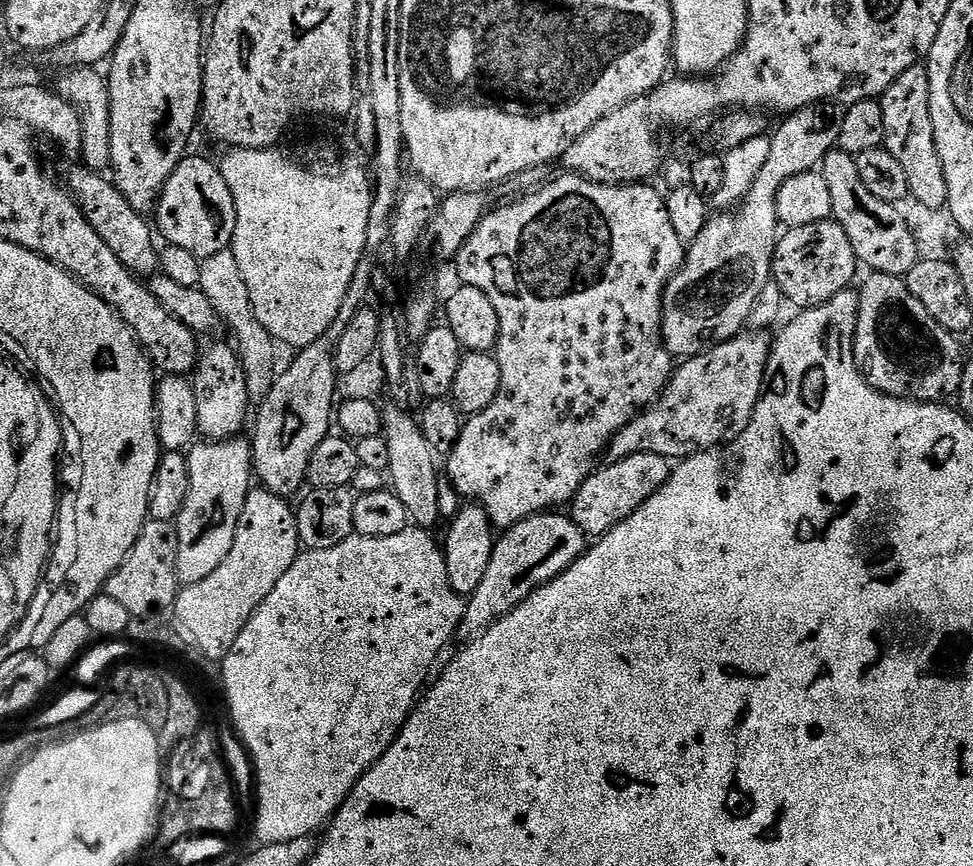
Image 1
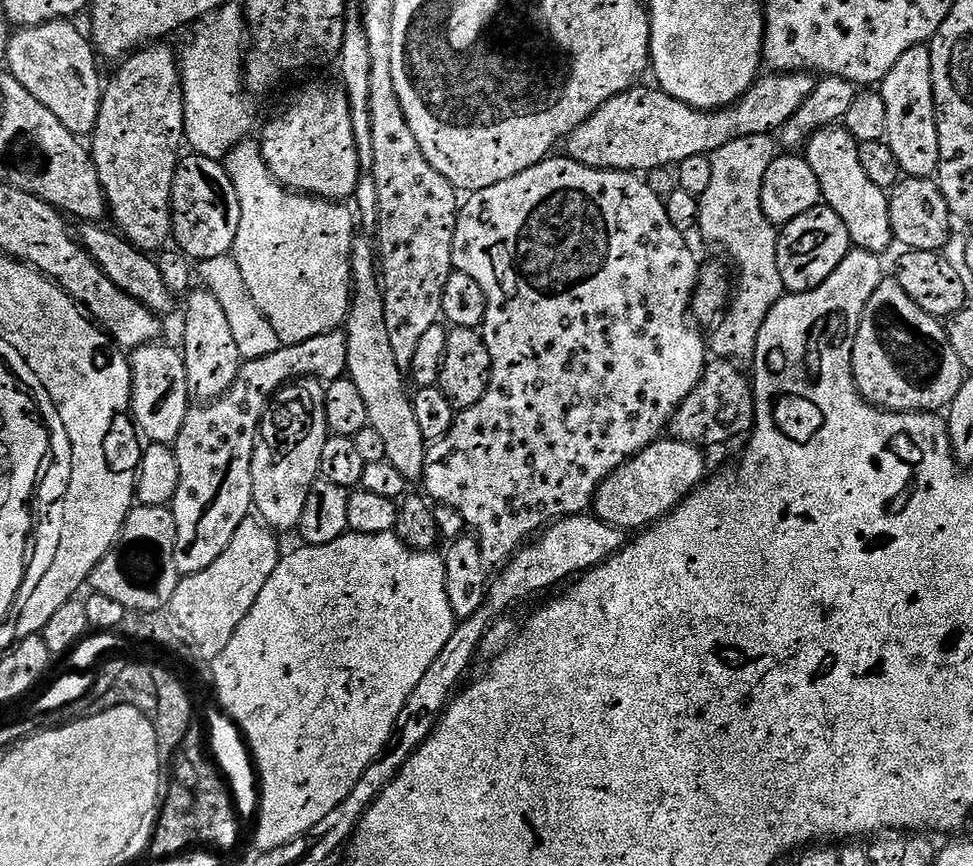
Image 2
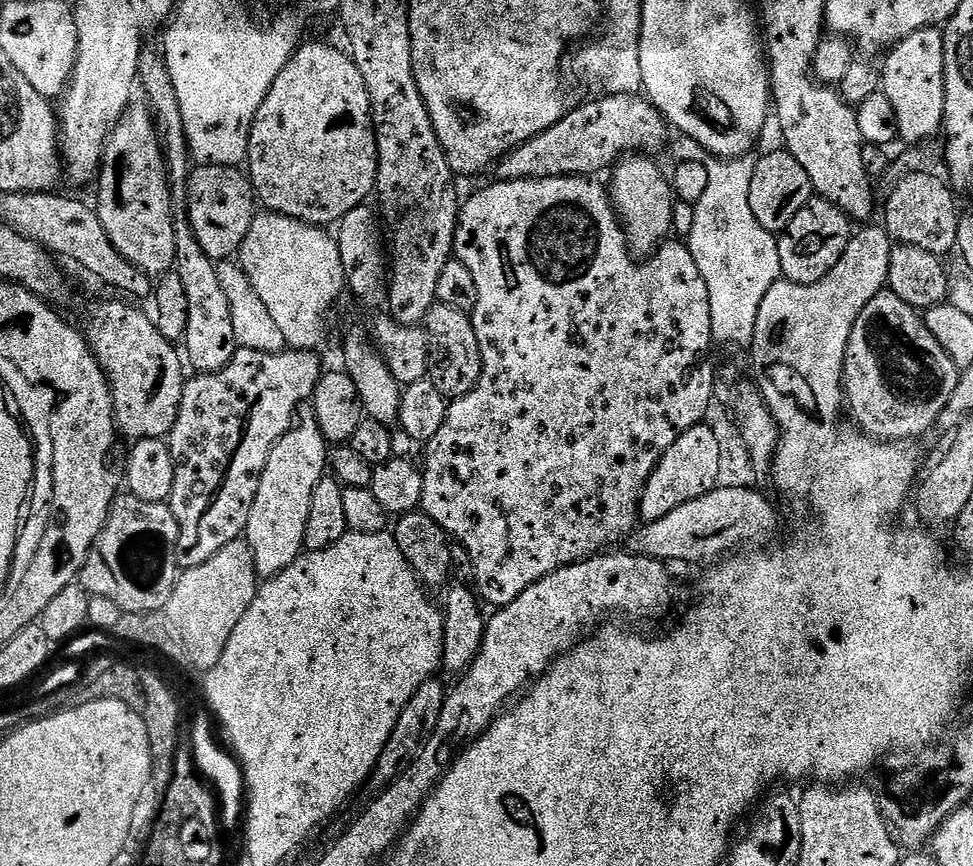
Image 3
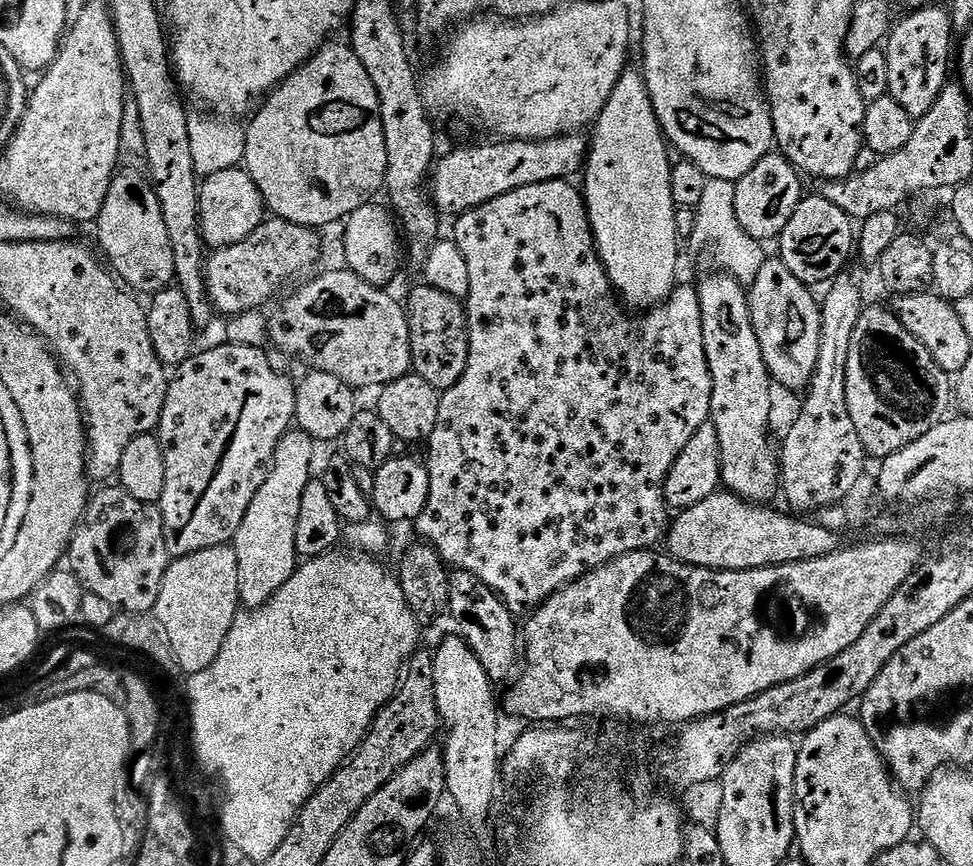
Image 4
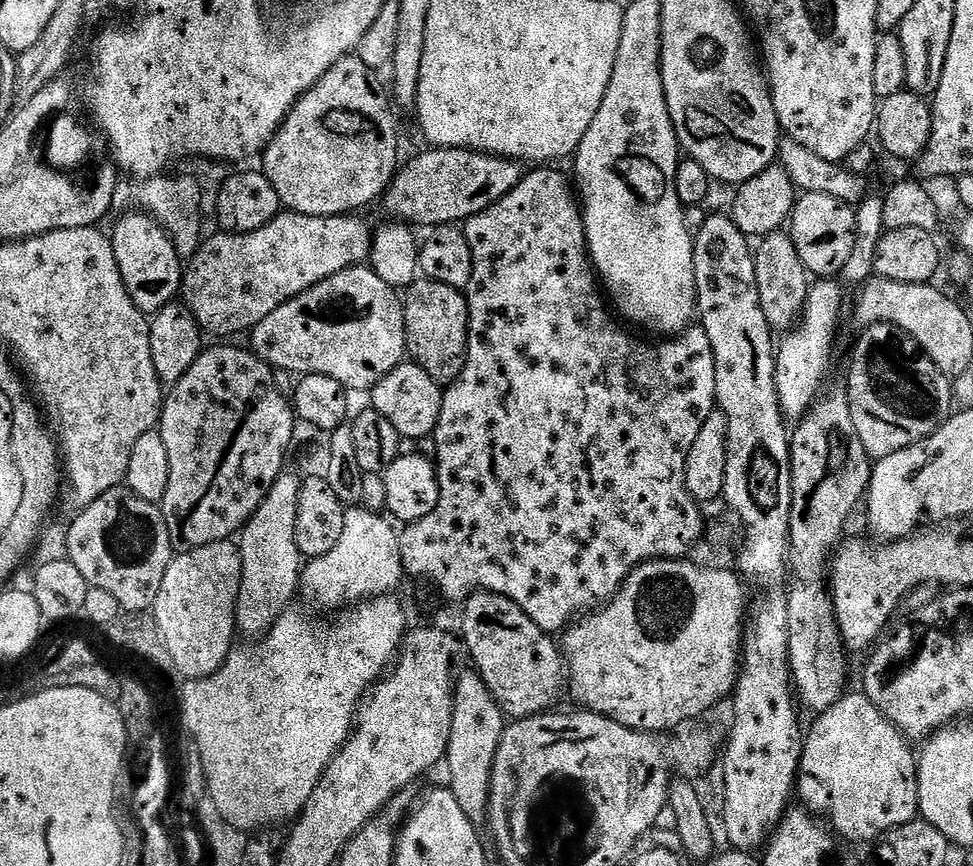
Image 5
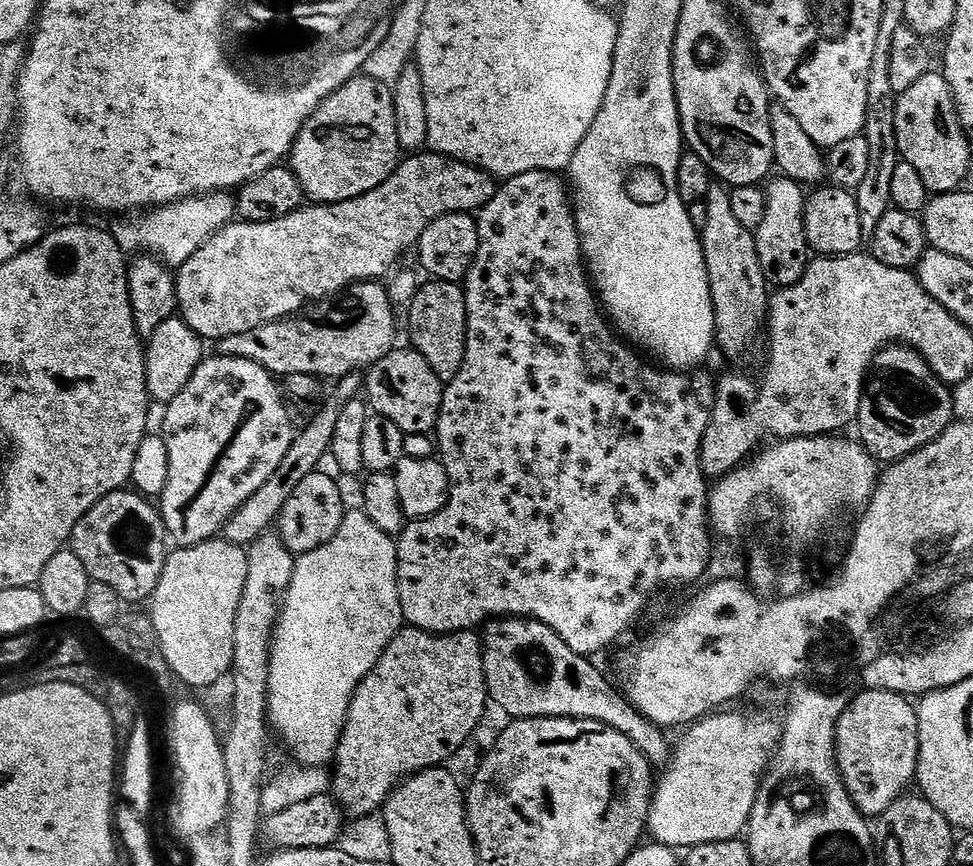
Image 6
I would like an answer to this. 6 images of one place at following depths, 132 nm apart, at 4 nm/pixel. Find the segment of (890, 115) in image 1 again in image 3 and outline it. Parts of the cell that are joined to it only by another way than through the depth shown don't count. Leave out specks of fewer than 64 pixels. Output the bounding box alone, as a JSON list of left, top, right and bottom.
[882,27,946,146]

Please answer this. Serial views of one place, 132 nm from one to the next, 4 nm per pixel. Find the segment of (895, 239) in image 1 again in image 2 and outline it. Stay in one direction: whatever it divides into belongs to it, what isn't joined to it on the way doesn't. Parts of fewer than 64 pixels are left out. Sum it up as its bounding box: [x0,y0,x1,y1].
[806,126,894,254]

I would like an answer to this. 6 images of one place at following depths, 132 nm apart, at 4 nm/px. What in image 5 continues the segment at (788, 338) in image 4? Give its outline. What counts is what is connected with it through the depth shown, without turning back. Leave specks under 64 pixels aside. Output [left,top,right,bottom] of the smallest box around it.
[754,230,810,330]

